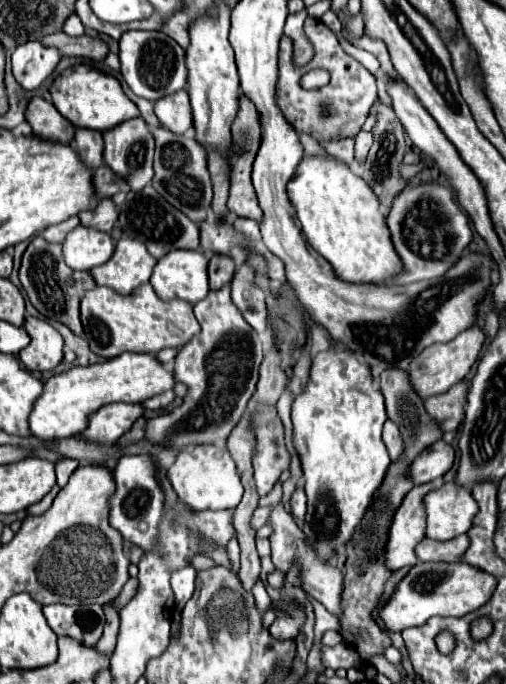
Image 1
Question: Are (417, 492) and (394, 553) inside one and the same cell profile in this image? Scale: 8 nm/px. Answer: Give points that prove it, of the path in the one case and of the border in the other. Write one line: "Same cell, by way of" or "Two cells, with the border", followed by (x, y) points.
Same cell, by way of (401, 529), (397, 553)

